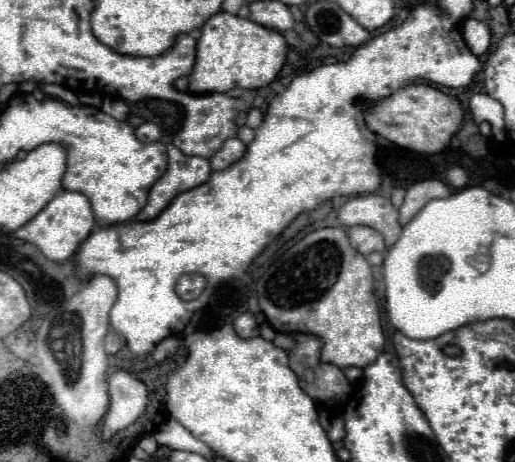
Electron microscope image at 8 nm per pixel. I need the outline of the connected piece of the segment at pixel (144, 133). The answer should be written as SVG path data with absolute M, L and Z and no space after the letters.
M153 122L141 124L139 128L135 128L135 134L137 134L137 138L141 138L141 142L155 142L161 138L161 130Z

